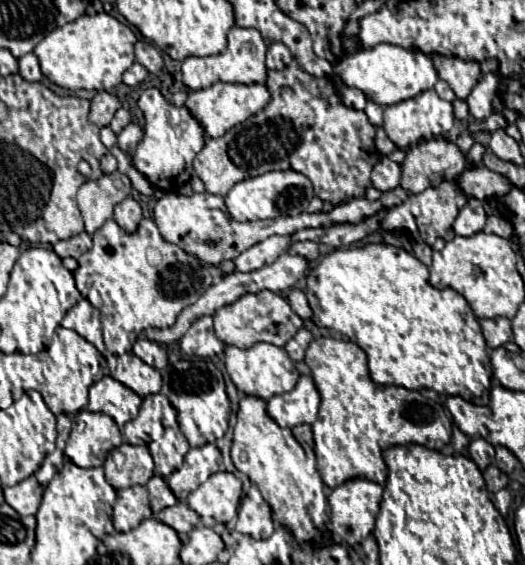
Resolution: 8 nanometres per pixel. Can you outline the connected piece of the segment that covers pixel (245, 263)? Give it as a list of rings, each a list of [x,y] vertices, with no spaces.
[[[270,236],[264,242],[258,242],[256,246],[252,246],[250,250],[242,252],[234,264],[236,270],[240,272],[250,272],[262,266],[272,264],[280,254],[284,254],[290,246],[290,236]]]

